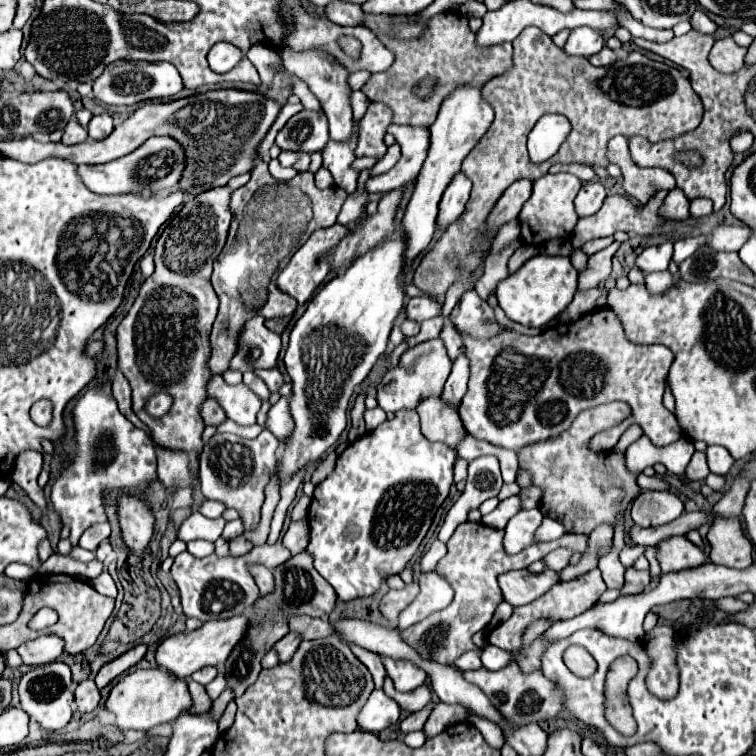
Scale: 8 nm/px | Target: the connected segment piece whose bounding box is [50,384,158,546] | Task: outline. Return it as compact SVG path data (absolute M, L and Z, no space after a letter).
M98 384L86 390L78 398L72 414L76 428L74 456L56 478L50 500L62 518L62 524L70 526L72 546L78 546L78 538L86 528L106 520L104 492L130 490L142 484L152 484L158 476L154 442L144 430L136 428L128 418L120 414L110 384Z

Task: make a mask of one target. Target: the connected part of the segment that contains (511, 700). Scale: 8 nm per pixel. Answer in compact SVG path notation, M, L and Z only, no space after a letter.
M536 620L536 624L530 624L524 630L522 646L518 650L510 652L510 664L504 666L502 670L490 672L486 668L480 668L480 670L464 672L464 680L468 680L470 684L476 684L492 700L492 706L500 708L500 716L504 716L504 720L508 720L508 728L512 728L512 724L530 724L530 722L540 722L540 720L552 720L564 712L564 692L560 692L560 688L556 688L556 684L552 684L552 680L548 680L540 670L524 674L522 668L516 664L518 652L530 648L530 644L538 638L538 634L544 634L552 624L554 624L554 620Z

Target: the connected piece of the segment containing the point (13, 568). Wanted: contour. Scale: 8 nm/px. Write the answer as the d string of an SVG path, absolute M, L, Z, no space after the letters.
M14 562L14 564L10 564L8 568L6 568L6 572L4 572L8 578L12 578L12 580L30 580L32 578L32 568L28 568L28 566L24 566L24 564L18 564L18 562Z

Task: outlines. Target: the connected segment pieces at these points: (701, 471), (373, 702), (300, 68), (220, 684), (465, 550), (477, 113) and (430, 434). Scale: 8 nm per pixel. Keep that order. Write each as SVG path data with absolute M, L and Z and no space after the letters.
M694 452L690 464L686 466L686 478L688 480L704 480L710 474L706 464L706 452Z
M374 690L358 714L358 726L362 730L380 734L382 730L396 726L400 718L400 706L388 698L382 690Z
M310 48L304 52L294 52L294 50L280 50L278 54L282 58L282 64L286 66L288 72L296 74L300 80L304 80L310 88L310 92L320 100L322 110L328 116L330 122L330 138L332 140L346 140L352 134L352 106L350 106L350 94L352 88L348 84L348 70L340 66L334 56L330 56L326 50L320 48Z
M220 668L218 676L206 686L206 692L208 692L208 696L210 696L212 700L216 700L216 698L222 694L224 688L226 688L226 680L224 680L224 672L222 672L222 668Z
M464 522L456 528L452 538L448 540L448 554L436 566L436 570L440 574L452 574L452 588L456 590L454 600L450 602L448 608L434 612L432 616L426 616L424 620L420 620L420 624L400 630L400 636L404 636L404 640L408 640L408 644L410 644L410 648L420 652L420 656L452 666L458 656L476 648L476 646L468 646L470 636L474 632L482 630L484 626L488 626L496 606L502 602L502 592L500 592L498 580L496 580L500 574L504 574L508 570L516 570L516 568L528 568L532 562L544 558L548 552L552 552L560 546L574 548L580 554L588 552L588 536L564 534L558 540L530 546L516 555L508 555L502 550L502 536L504 536L504 530L490 528L482 522L480 524Z
M464 84L456 88L440 106L440 114L436 122L430 126L430 150L428 158L424 162L424 168L420 170L416 178L416 186L412 192L412 198L408 202L406 214L402 218L402 228L406 232L406 260L414 260L422 250L428 248L434 224L438 216L438 202L442 192L446 190L448 182L454 178L454 174L460 170L462 160L468 156L468 152L476 146L476 142L484 136L484 132L490 128L494 120L492 106L482 98L482 86L478 84Z
M440 396L424 398L416 408L422 424L422 434L430 442L448 444L452 450L464 440L464 428L458 418L456 406L444 402Z

